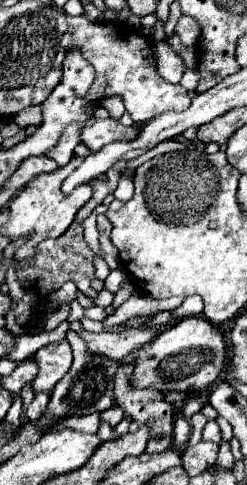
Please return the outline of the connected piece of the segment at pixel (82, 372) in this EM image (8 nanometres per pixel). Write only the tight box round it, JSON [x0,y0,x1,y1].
[39,331,119,433]

